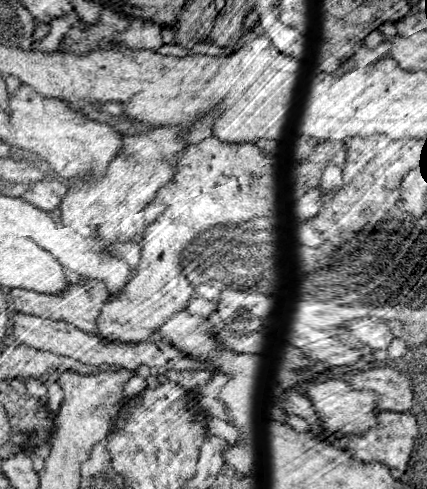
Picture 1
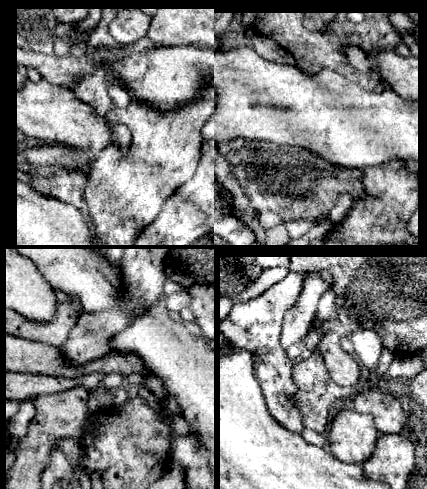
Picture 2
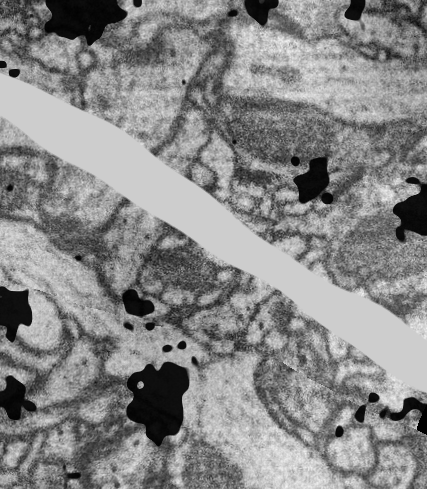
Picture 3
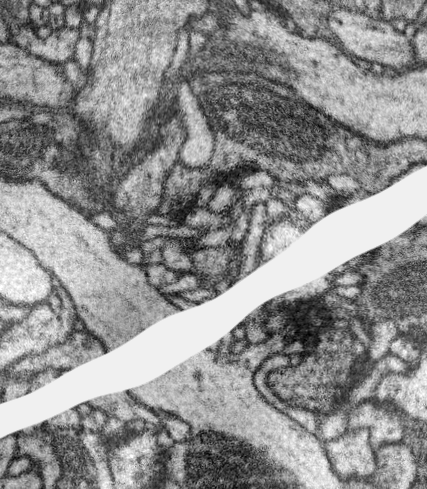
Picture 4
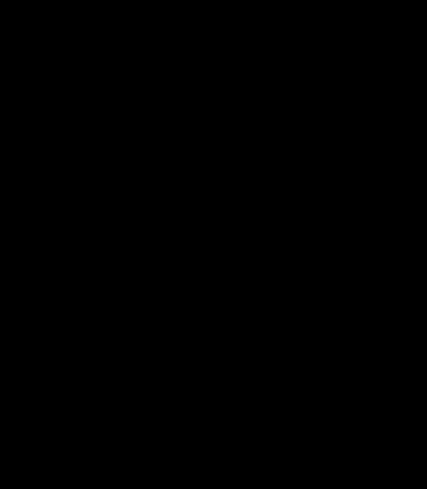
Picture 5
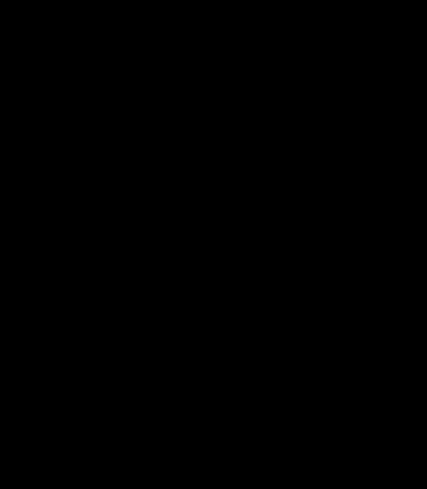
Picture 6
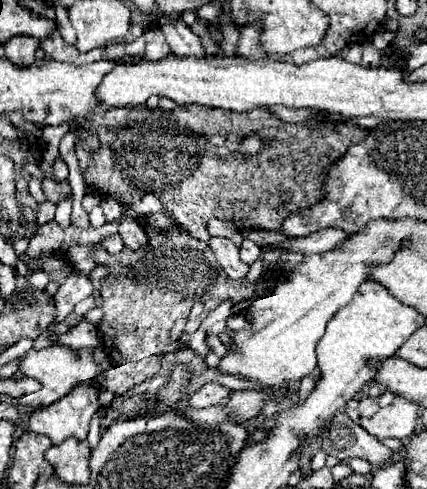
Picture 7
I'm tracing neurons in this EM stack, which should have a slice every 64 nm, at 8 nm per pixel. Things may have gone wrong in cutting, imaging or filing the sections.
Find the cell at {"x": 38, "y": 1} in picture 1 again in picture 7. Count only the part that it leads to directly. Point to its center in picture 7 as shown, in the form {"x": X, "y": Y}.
{"x": 355, "y": 7}

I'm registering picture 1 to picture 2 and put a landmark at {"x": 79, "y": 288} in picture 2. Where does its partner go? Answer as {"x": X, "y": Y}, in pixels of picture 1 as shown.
{"x": 99, "y": 278}

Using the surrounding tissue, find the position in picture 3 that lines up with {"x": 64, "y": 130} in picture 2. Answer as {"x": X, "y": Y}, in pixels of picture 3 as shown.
{"x": 20, "y": 141}

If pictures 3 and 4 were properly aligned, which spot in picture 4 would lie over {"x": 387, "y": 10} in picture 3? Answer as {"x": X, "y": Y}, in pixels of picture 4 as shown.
{"x": 384, "y": 24}

